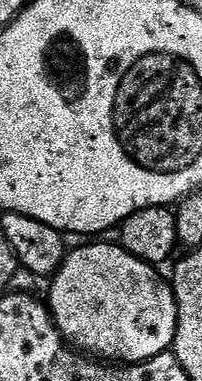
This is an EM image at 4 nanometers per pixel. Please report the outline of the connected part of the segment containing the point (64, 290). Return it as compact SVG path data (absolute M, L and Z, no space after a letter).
M118 243L83 245L72 253L70 250L49 281L51 319L59 334L68 346L113 363L138 363L168 352L175 344L176 319L179 316L170 284L155 273L158 272L152 266L129 255Z

